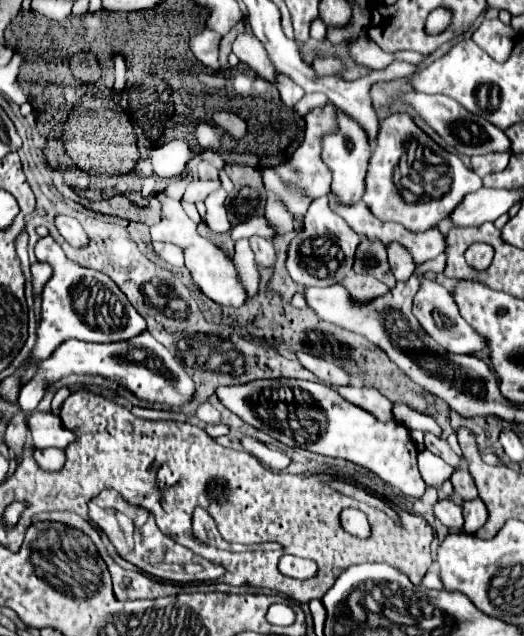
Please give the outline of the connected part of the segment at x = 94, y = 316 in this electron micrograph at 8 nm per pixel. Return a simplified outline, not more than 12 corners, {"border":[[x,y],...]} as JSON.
{"border":[[53,238],[37,340],[25,362],[69,338],[129,340],[145,320],[115,282],[69,260]]}

